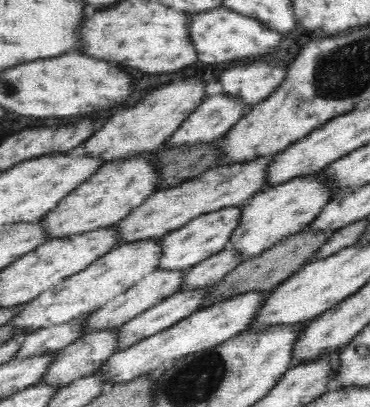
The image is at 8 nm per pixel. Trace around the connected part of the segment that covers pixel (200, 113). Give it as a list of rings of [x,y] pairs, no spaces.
[[[224,91],[206,96],[166,141],[166,146],[173,148],[218,141],[230,132],[246,112],[247,107],[240,98],[229,97]]]

